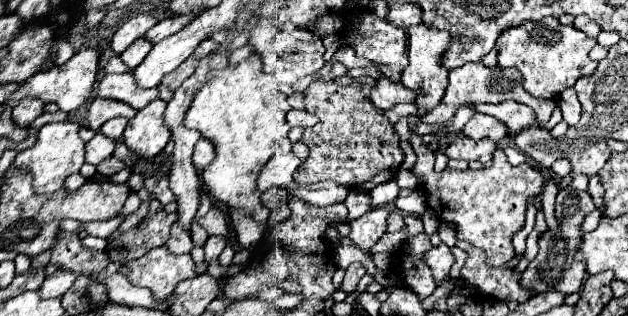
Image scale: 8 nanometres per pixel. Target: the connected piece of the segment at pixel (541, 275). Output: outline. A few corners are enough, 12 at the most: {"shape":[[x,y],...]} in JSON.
{"shape":[[585,191],[557,193],[559,227],[539,235],[521,275],[531,293],[577,293],[585,263],[573,253],[595,209]]}

